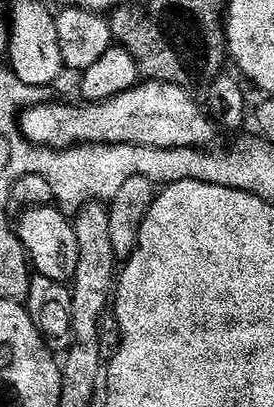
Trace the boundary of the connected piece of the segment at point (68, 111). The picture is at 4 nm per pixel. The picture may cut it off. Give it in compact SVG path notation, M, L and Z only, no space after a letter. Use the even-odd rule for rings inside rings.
M144 81L126 92L118 93L112 99L102 100L100 103L85 102L82 107L67 107L64 103L49 101L38 107L25 107L20 112L20 131L27 143L32 143L35 147L50 147L53 151L66 151L70 147L97 143L125 143L154 149L211 148L208 146L216 139L217 124L212 124L200 112L199 105L184 91L187 90L176 83Z

